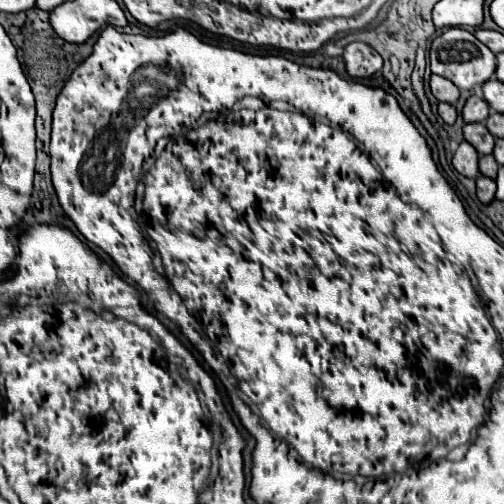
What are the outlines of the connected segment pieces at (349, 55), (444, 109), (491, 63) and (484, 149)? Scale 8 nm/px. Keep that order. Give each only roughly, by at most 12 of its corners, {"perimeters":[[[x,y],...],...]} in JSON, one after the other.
{"perimeters":[[[368,43],[344,49],[352,77],[368,77],[382,67],[382,57]],[[448,103],[438,105],[438,113],[448,125],[458,117],[456,107]],[[472,31],[432,41],[430,69],[472,89],[494,75],[496,55]],[[466,123],[464,139],[478,153],[492,153],[494,137],[484,123]]]}

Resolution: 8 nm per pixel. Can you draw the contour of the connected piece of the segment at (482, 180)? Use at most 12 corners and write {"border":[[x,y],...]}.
{"border":[[480,175],[476,179],[478,199],[490,203],[496,193],[496,181]]}

